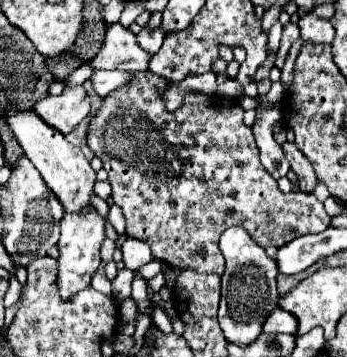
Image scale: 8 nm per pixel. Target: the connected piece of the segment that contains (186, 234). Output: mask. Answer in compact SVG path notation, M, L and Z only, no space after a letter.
M138 71L138 73L134 73L134 77L124 87L112 91L108 97L104 97L102 107L96 111L96 115L92 117L92 121L88 125L88 135L86 135L88 147L94 151L96 157L102 159L104 169L108 171L108 181L112 185L112 201L124 211L128 237L146 241L150 245L150 249L152 249L152 255L156 259L160 259L162 263L174 267L174 269L194 269L198 273L224 273L224 257L222 257L216 241L218 241L220 233L224 229L232 227L232 225L244 227L252 235L252 239L258 245L262 245L262 247L282 247L282 245L290 243L292 239L296 239L300 235L320 233L320 231L324 231L330 225L330 215L326 213L324 205L314 195L308 195L308 193L282 193L278 189L276 179L260 163L260 153L256 149L256 141L254 141L252 129L248 129L242 123L244 111L240 109L238 101L226 99L226 97L220 97L220 95L186 93L184 103L176 111L170 113L170 111L166 111L166 105L164 105L164 99L162 99L162 93L164 93L166 87L168 87L168 81L166 79L162 79L162 77L158 77L158 75L150 73L150 71Z

